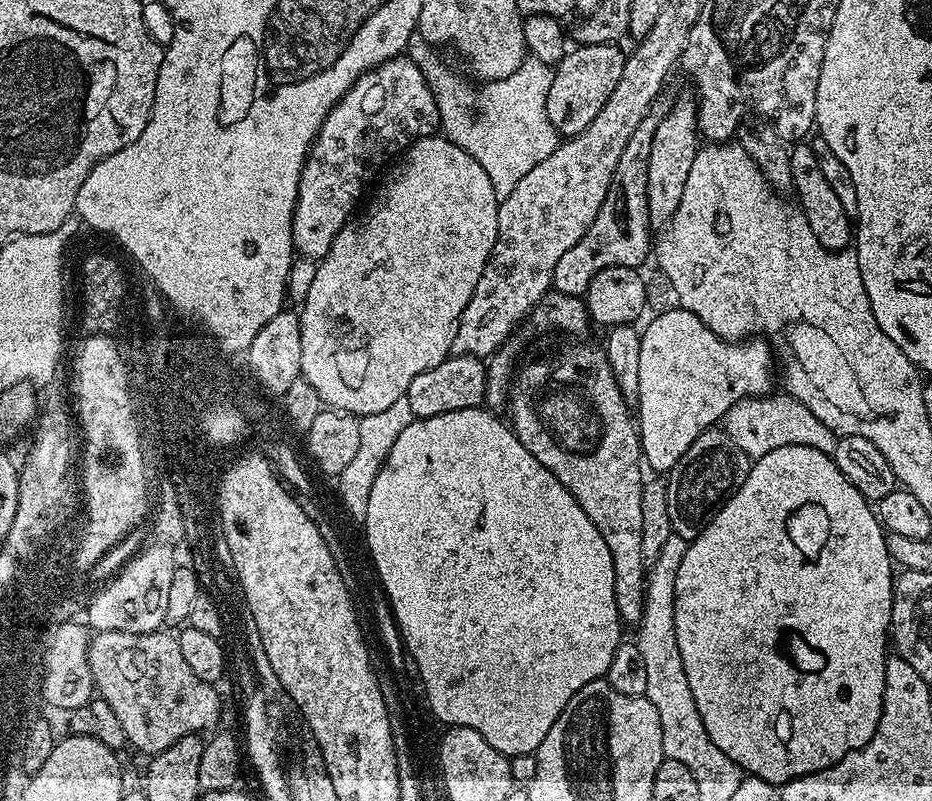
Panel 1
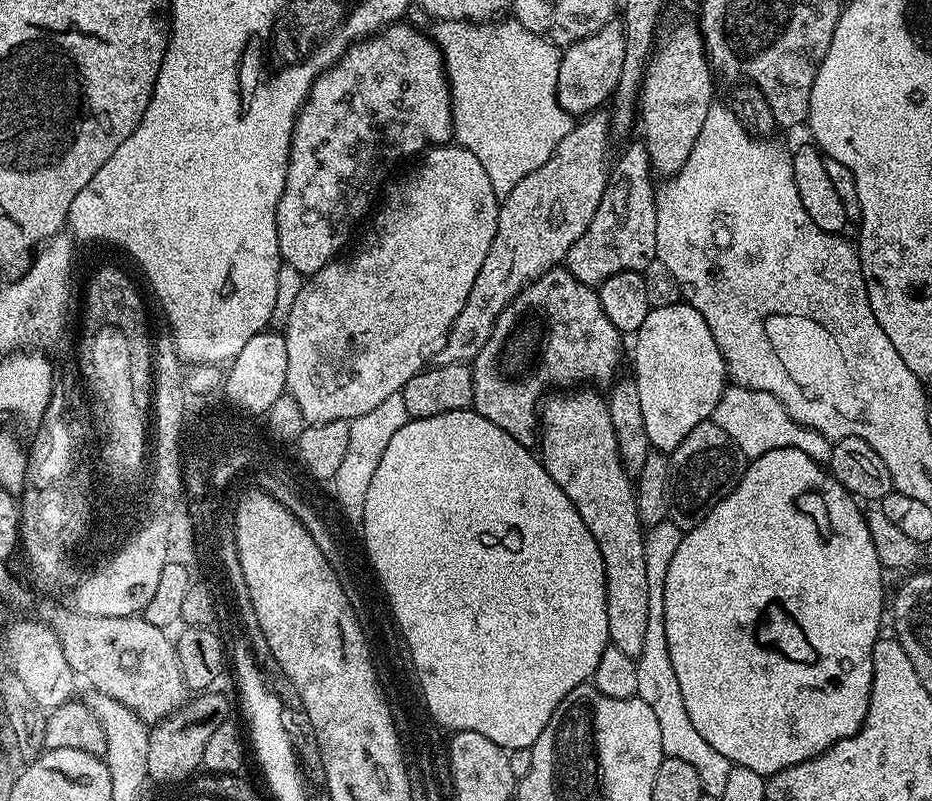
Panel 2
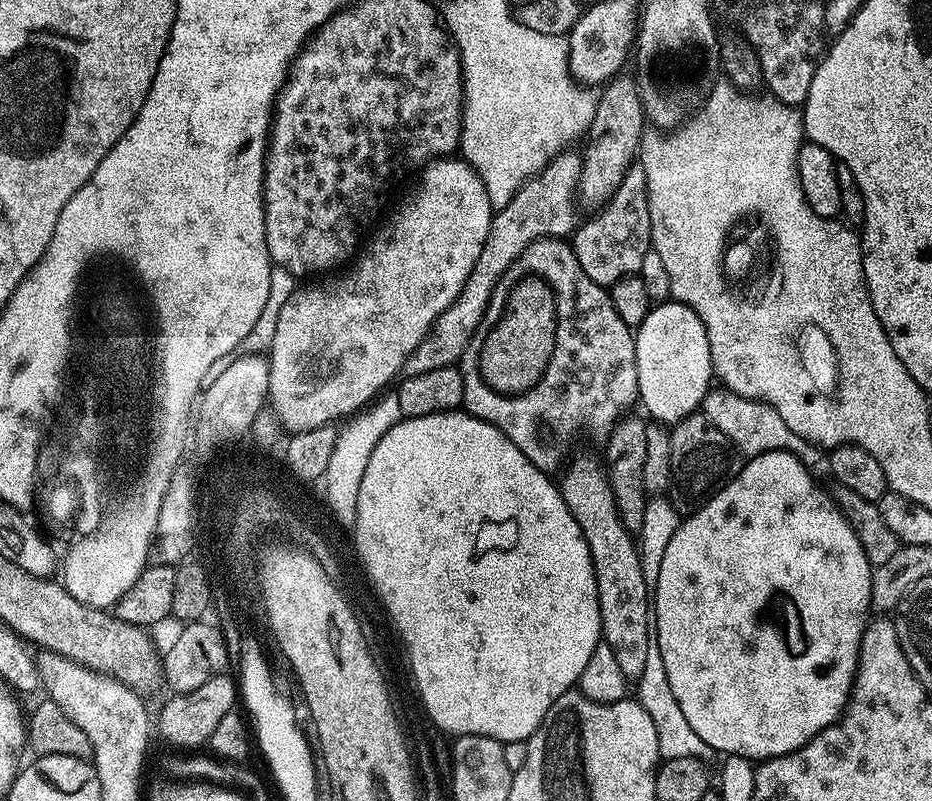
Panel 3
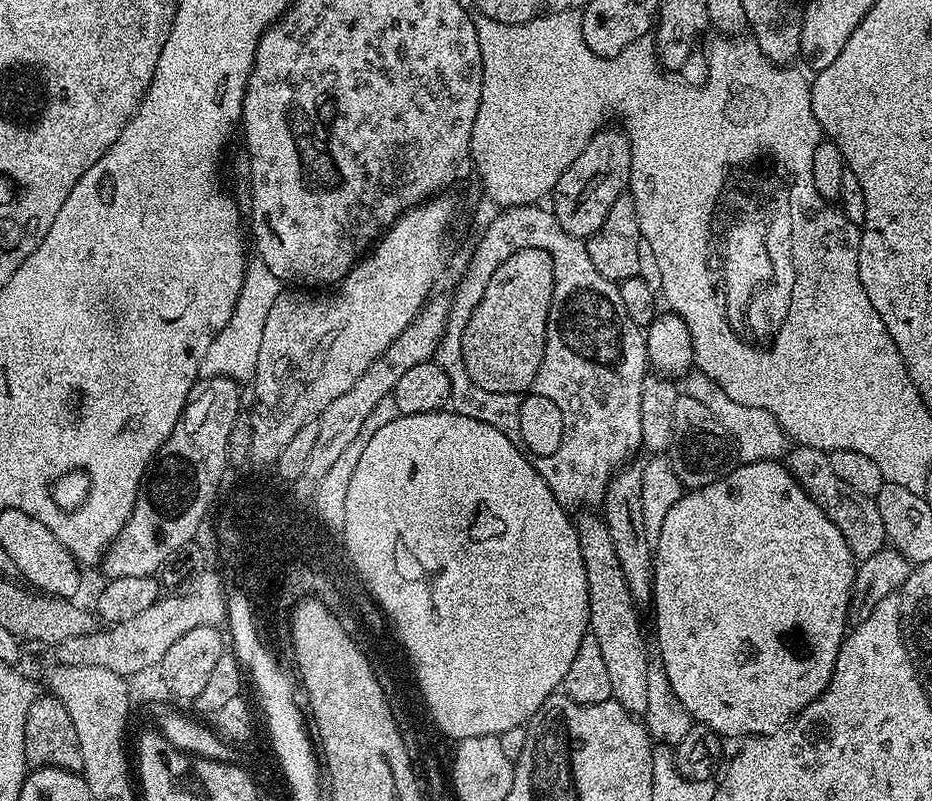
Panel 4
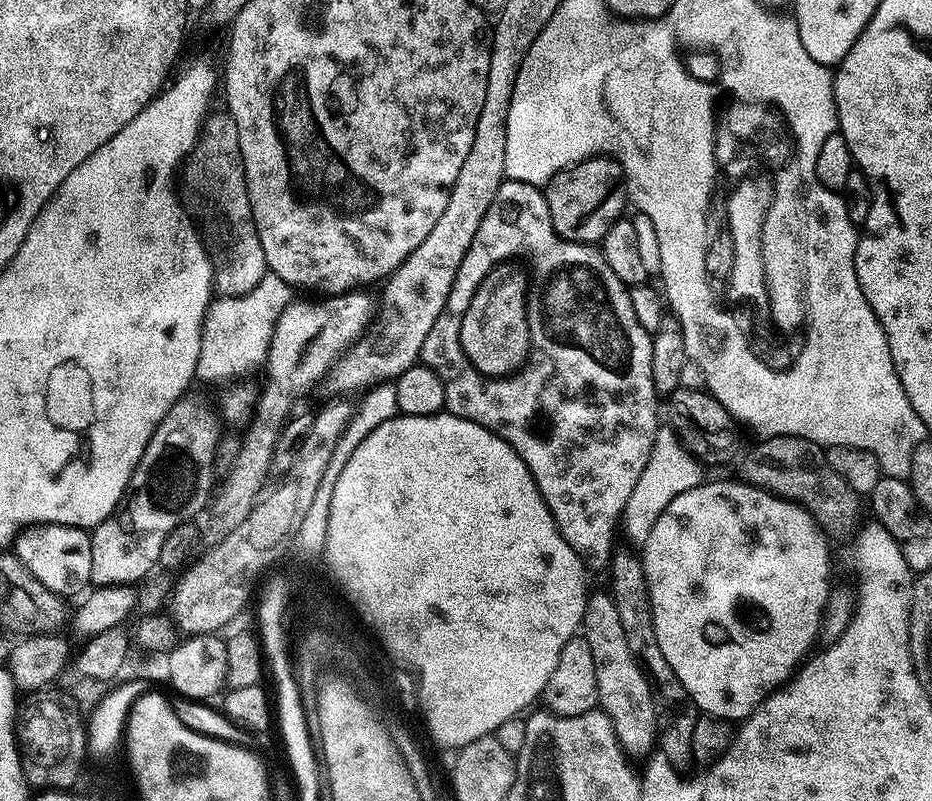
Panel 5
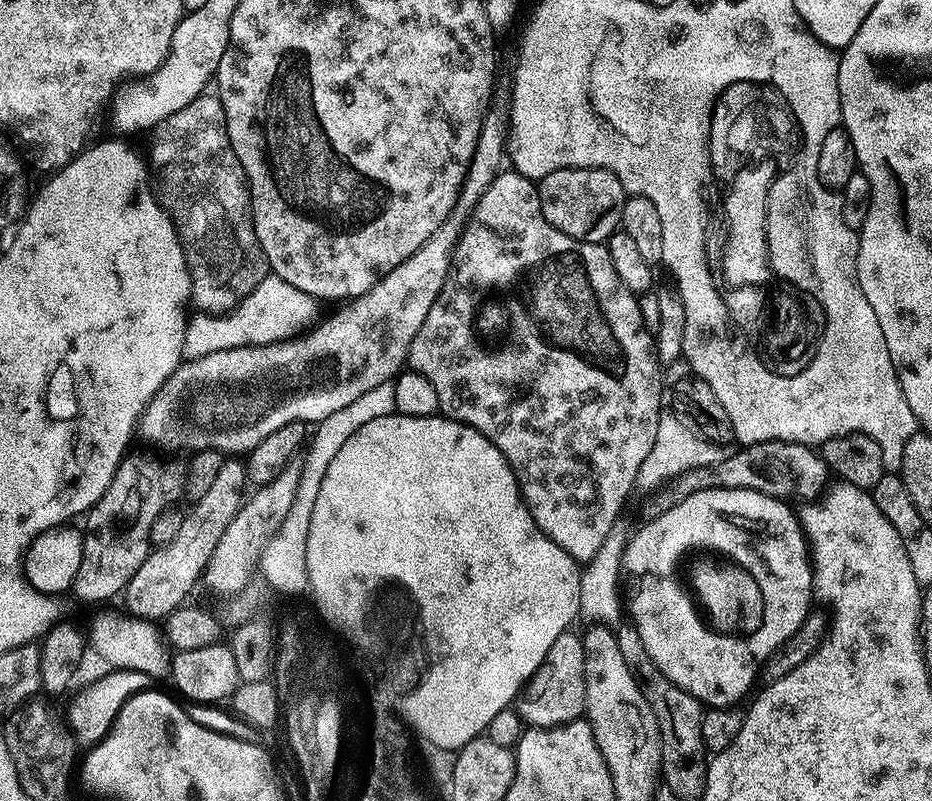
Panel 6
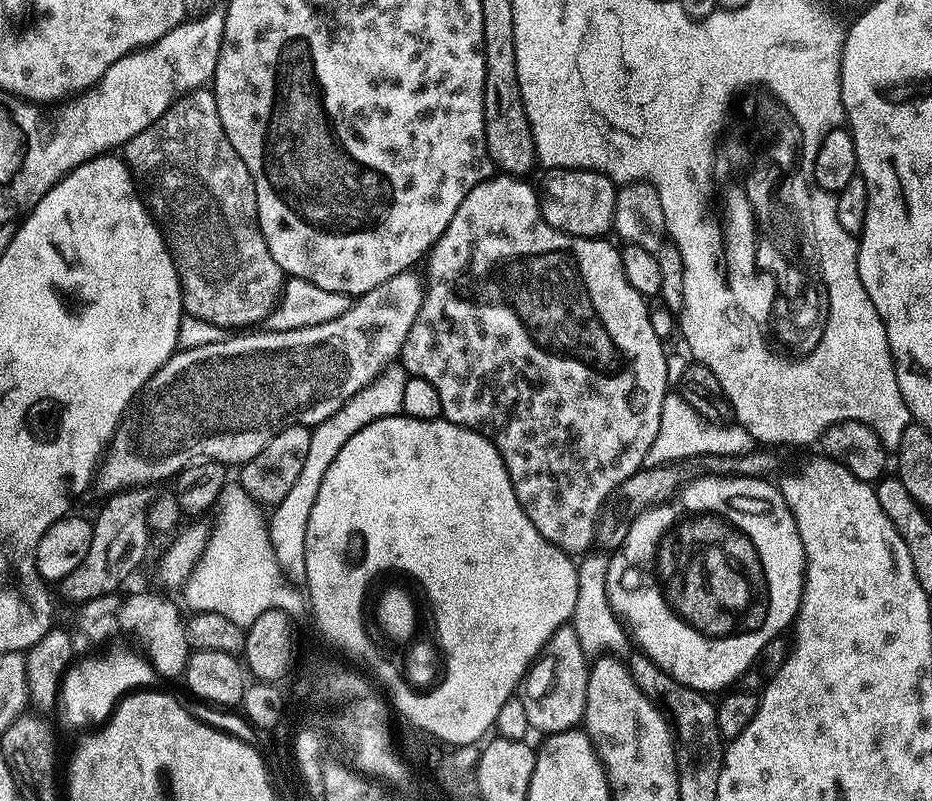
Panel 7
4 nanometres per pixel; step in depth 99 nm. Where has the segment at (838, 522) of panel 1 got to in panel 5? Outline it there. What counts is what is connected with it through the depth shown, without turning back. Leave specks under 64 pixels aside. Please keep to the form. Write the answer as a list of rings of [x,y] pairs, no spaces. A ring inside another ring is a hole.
[[[716,480],[713,484],[702,482],[697,488],[686,490],[686,494],[678,494],[678,498],[674,498],[670,506],[662,510],[658,522],[654,522],[654,530],[650,530],[650,538],[642,544],[642,559],[648,579],[650,606],[654,614],[654,634],[658,634],[658,646],[662,646],[666,662],[670,662],[674,674],[678,674],[678,682],[686,686],[697,709],[705,716],[714,716],[717,720],[729,722],[747,720],[752,711],[764,701],[765,696],[785,687],[792,679],[802,661],[813,651],[812,643],[821,635],[824,607],[828,605],[828,593],[834,587],[832,552],[828,549],[830,540],[815,518],[805,508],[790,500],[784,500],[755,484],[736,480]]]

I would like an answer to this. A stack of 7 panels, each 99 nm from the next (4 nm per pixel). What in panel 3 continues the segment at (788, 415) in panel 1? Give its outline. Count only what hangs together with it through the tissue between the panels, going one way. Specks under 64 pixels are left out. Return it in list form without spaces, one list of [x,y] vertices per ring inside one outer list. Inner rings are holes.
[[[712,386],[704,396],[702,415],[714,426],[718,426],[718,430],[722,430],[722,434],[726,434],[726,438],[730,438],[732,445],[745,457],[751,458],[767,452],[789,452],[808,467],[813,477],[829,475],[825,449],[794,434],[794,430],[790,430],[790,426],[786,426],[785,420],[778,415],[778,410],[774,410],[769,404],[763,404],[761,400],[739,396],[723,386]]]

